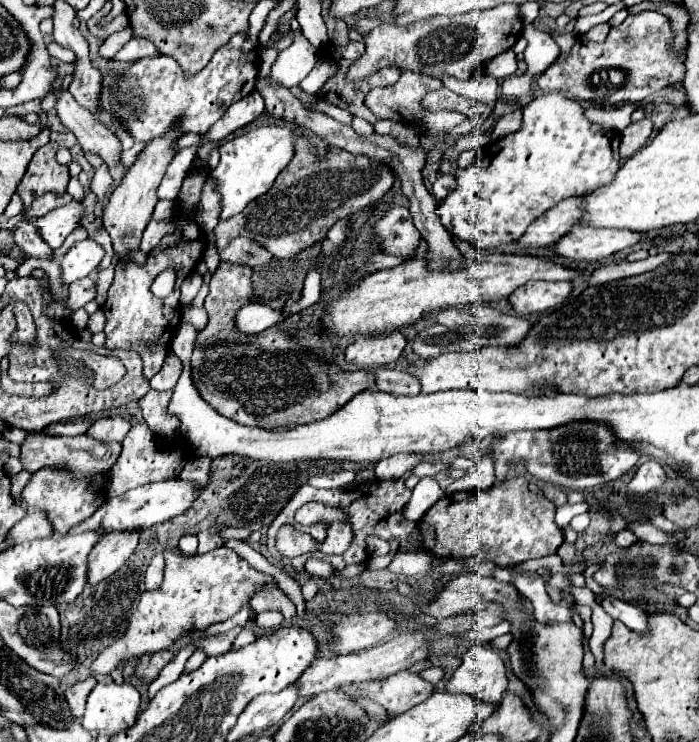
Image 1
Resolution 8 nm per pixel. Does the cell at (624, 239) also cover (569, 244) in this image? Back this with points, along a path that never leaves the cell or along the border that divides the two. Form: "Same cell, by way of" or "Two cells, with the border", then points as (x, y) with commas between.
Same cell, by way of (599, 249)

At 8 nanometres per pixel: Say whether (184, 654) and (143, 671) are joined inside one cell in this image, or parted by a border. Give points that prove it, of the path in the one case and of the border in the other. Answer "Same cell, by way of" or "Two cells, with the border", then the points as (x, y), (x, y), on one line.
Two cells, with the border (150, 684), (158, 678), (163, 668), (169, 662), (172, 662), (175, 659), (175, 654)

